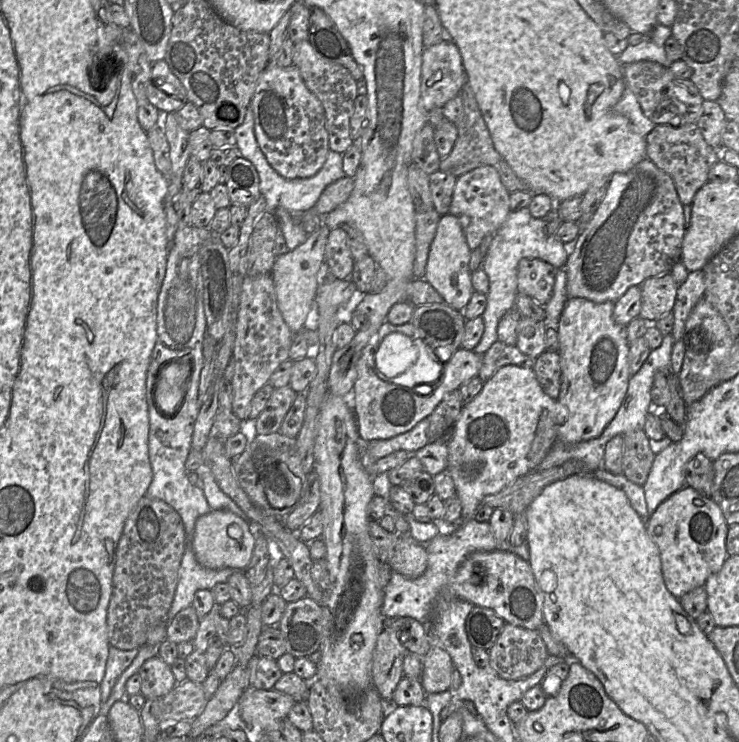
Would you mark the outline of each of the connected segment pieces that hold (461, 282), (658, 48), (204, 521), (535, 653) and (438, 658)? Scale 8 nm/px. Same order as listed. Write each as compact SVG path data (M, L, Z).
M447 213L441 216L435 237L431 243L424 279L439 293L451 308L462 311L468 304L474 289L469 270L471 250L458 219Z
M659 23L648 33L632 32L626 49L617 57L622 65L646 60L669 68L672 61L666 56L665 42L671 34L671 27Z
M211 510L200 516L195 522L191 540L197 562L205 568L214 570L223 568L245 570L251 561L256 541L249 523L228 510Z
M505 623L494 645L488 650L489 668L505 680L519 680L536 672L548 657L538 631Z
M432 645L422 658L420 682L425 693L435 694L450 689L453 668L448 653L439 645Z

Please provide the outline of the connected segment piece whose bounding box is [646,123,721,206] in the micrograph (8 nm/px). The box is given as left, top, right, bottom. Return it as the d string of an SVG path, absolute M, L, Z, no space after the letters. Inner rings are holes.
M696 123L679 127L656 125L646 137L646 154L647 158L672 178L683 206L692 205L698 190L708 182L711 167L721 159L721 150L705 141Z

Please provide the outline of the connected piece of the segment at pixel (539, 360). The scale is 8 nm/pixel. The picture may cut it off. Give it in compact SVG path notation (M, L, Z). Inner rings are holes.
M545 350L535 359L532 369L543 391L551 398L557 399L561 386L559 353Z

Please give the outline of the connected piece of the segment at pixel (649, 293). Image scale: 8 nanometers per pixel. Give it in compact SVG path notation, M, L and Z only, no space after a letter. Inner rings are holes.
M671 273L648 278L640 287L641 318L653 323L673 311L679 285Z

